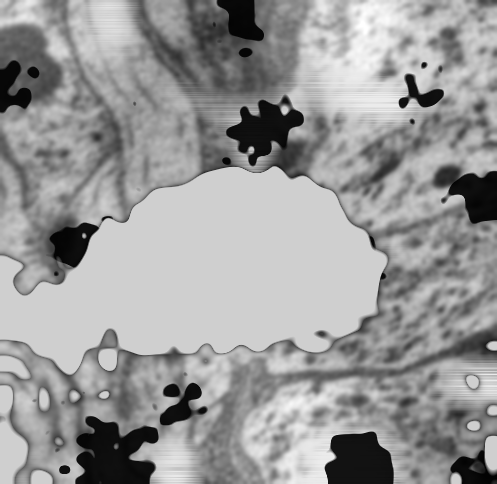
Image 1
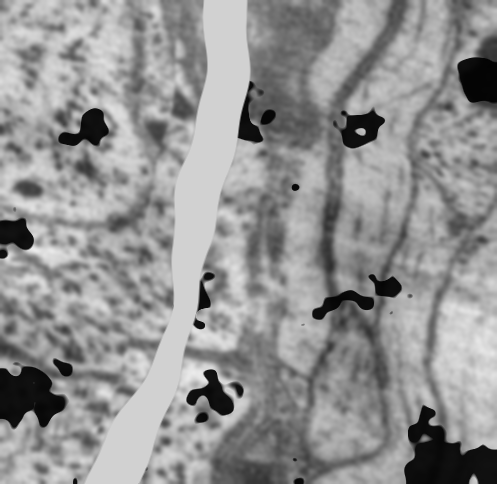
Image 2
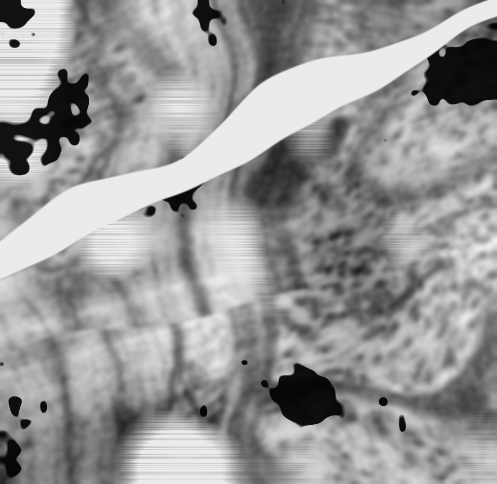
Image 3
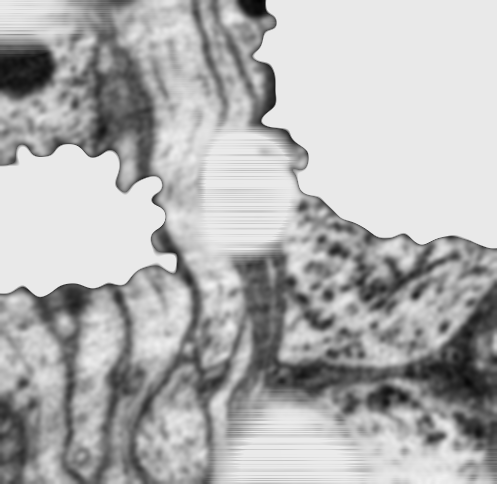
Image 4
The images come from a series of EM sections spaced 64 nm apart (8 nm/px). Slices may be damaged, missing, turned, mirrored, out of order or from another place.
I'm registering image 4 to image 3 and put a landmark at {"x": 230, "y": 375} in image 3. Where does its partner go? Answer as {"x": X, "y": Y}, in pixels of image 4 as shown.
{"x": 240, "y": 341}

